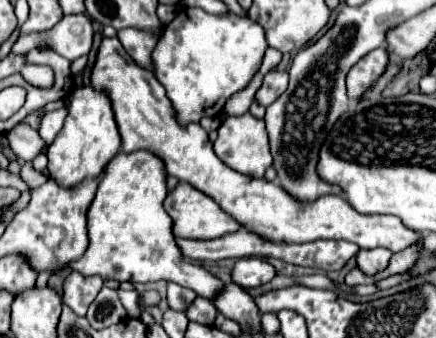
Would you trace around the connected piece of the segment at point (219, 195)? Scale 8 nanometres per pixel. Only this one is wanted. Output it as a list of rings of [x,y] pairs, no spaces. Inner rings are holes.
[[[106,37],[102,41],[90,79],[96,89],[106,89],[108,97],[112,99],[124,153],[150,151],[158,155],[158,159],[162,159],[164,163],[166,175],[174,175],[178,181],[186,181],[202,193],[210,195],[222,209],[226,209],[226,213],[242,221],[246,229],[260,233],[260,237],[278,243],[346,239],[360,245],[360,249],[386,247],[392,253],[418,243],[418,233],[406,229],[402,221],[398,221],[398,217],[354,213],[354,209],[340,195],[322,195],[312,203],[300,203],[278,183],[252,179],[226,167],[214,155],[208,133],[198,123],[180,125],[176,121],[176,111],[156,75],[146,73],[146,69],[134,65],[122,51],[122,45],[116,37]]]

